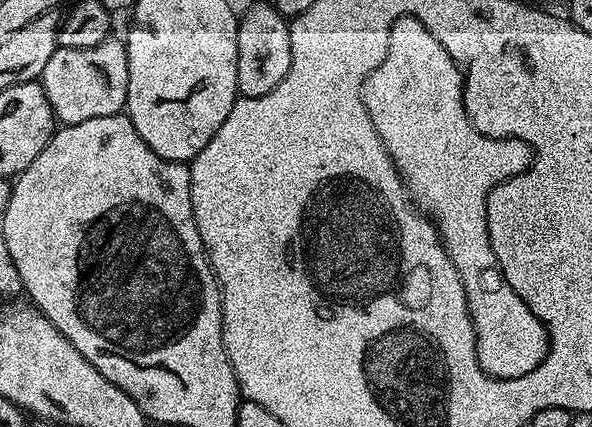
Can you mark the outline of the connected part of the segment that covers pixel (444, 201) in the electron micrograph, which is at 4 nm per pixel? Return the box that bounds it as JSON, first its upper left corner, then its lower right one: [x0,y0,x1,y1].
[362,16,550,380]

